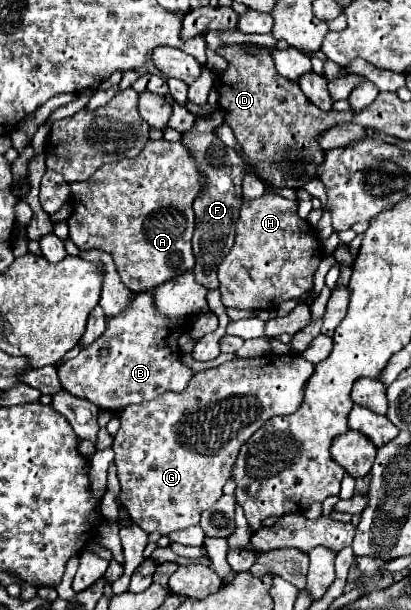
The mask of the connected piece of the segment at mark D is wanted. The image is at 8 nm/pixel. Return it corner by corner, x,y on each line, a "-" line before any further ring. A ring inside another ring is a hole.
222,45
218,55
228,61
228,69
214,79
214,89
220,95
218,105
226,123
234,131
248,167
258,179
274,187
300,189
304,183
316,179
318,163
324,159
324,149
318,147
318,135
322,135
326,127
336,127
338,123
358,123
360,111
348,109
338,113
314,107
300,91
298,83
278,75
274,59
266,47
256,53
246,53
240,45

